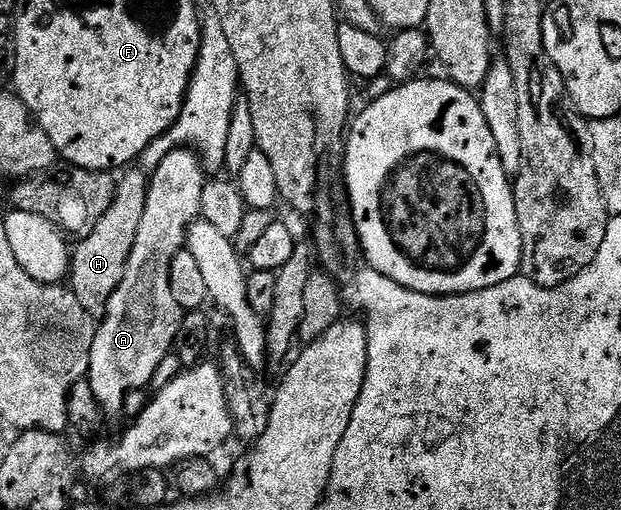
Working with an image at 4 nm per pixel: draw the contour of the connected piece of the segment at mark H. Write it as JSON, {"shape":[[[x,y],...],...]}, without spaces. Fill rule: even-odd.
{"shape":[[[126,169],[121,172],[117,180],[118,188],[114,194],[112,205],[108,205],[108,213],[96,225],[96,229],[81,240],[79,247],[75,246],[72,251],[70,261],[70,273],[68,276],[68,286],[71,291],[76,293],[80,305],[88,309],[88,313],[95,317],[101,317],[106,314],[106,306],[116,293],[120,281],[126,272],[126,259],[132,253],[132,245],[136,245],[136,233],[140,230],[140,220],[144,217],[144,205],[146,204],[146,189],[148,186],[148,175],[145,170]]]}

